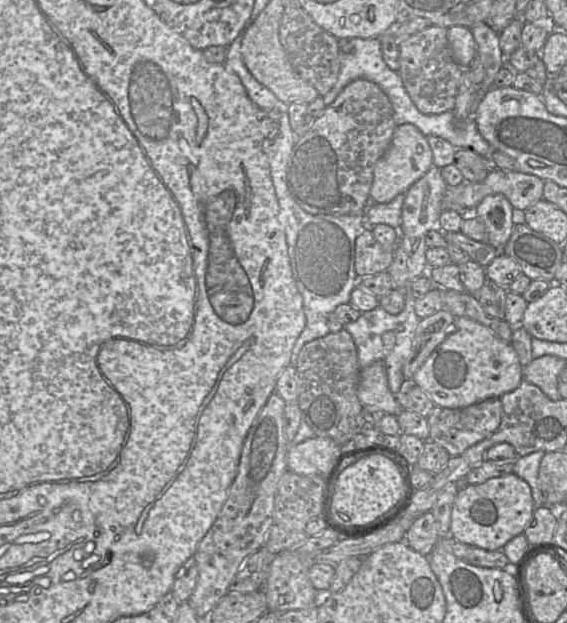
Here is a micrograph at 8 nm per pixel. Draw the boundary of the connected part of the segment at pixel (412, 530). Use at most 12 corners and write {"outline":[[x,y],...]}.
{"outline":[[426,512],[411,524],[403,541],[429,556],[438,539],[437,522]]}

